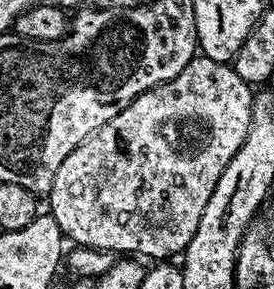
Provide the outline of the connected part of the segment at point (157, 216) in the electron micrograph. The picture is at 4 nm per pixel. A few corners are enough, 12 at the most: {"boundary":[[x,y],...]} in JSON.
{"boundary":[[194,57],[60,164],[75,247],[170,260],[252,124]]}

